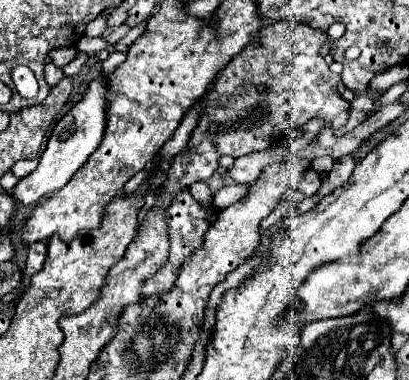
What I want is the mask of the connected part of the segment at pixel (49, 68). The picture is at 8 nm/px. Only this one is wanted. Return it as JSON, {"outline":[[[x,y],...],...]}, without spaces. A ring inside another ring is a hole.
{"outline":[[[48,62],[44,68],[44,77],[50,86],[54,86],[58,80],[62,80],[62,78],[64,78],[64,72],[62,72],[60,68],[56,68],[54,64],[50,64],[50,62]]]}

